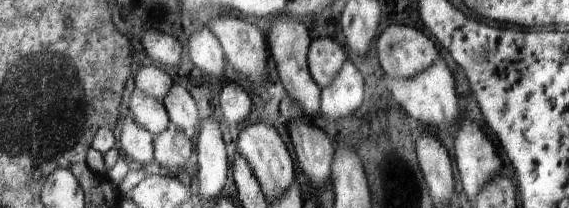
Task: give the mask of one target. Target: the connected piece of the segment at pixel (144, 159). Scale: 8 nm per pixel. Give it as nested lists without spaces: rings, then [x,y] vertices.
[[[131,117],[122,126],[119,147],[133,164],[145,165],[154,159],[152,133]]]

